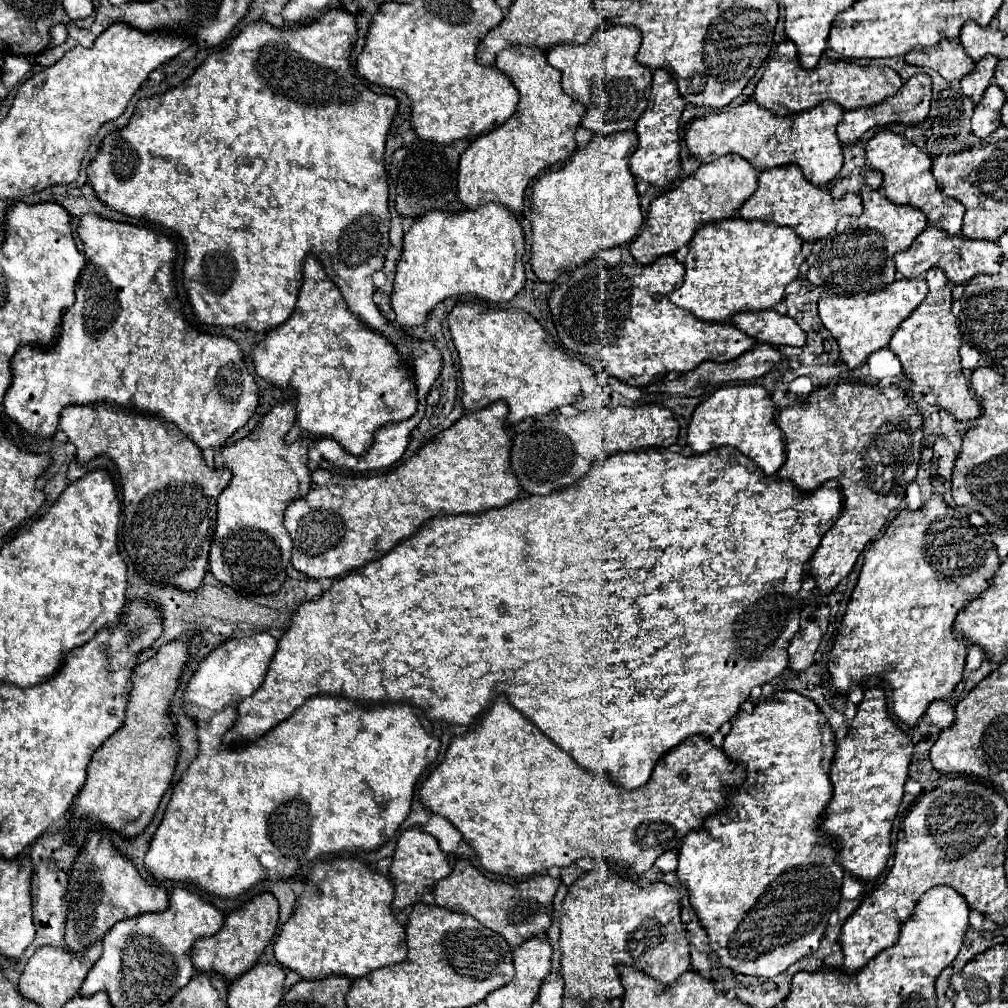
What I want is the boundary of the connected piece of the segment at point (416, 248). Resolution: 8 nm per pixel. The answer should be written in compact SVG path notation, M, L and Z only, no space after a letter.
M486 204L476 210L440 212L418 218L404 234L404 250L398 260L392 310L400 326L422 326L438 302L446 298L474 296L492 304L510 302L524 288L524 232L516 216L502 204Z

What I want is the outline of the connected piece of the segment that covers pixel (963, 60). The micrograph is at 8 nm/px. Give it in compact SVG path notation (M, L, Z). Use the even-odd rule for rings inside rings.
M942 40L932 48L918 48L904 56L912 66L932 68L946 80L962 80L974 70L974 62L966 56L958 40Z

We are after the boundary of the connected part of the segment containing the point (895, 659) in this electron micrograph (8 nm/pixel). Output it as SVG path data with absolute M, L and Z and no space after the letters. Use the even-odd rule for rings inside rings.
M940 496L930 498L916 512L902 510L888 524L884 536L874 540L864 552L856 588L828 658L830 690L848 692L854 684L884 682L892 690L896 718L908 728L916 726L926 708L936 700L948 700L962 680L968 646L952 634L952 624L960 608L988 590L998 566L986 520L974 510L950 508Z

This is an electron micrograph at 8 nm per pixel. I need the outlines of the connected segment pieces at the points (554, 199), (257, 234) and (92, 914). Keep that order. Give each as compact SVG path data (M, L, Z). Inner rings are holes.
M634 130L594 136L572 160L556 172L542 174L530 194L532 270L540 282L554 282L570 266L590 262L598 252L634 240L642 228L636 180L628 160L638 146Z
M330 10L326 12L318 22L312 22L308 26L302 26L298 30L280 30L274 26L268 26L264 22L252 22L248 24L232 42L230 46L226 46L224 50L212 52L198 68L196 72L184 80L180 86L168 90L166 94L160 96L152 96L152 98L142 98L136 104L136 112L132 116L132 120L128 122L126 128L122 130L114 130L110 132L100 148L98 154L94 156L94 160L88 166L88 180L96 192L96 196L110 208L114 208L116 212L122 212L130 218L140 218L140 220L148 220L150 224L158 224L162 228L170 228L176 234L182 236L184 244L186 244L186 262L184 262L184 288L188 292L188 302L192 306L192 314L196 318L196 322L206 324L206 326L224 326L224 328L236 328L236 326L246 326L252 332L270 332L276 326L280 326L286 318L289 318L294 312L296 306L298 292L302 286L302 262L304 256L308 254L316 254L320 264L324 266L324 270L328 272L330 280L340 288L348 310L362 320L366 326L370 326L374 332L382 334L384 338L388 338L396 350L400 352L400 356L408 362L410 370L414 372L414 380L416 380L416 388L418 388L418 410L412 418L404 420L404 422L396 422L396 424L388 424L382 426L376 432L374 444L372 448L364 454L364 456L352 456L348 454L338 442L334 440L318 440L316 448L318 452L332 462L338 468L346 468L346 470L354 470L354 472L364 472L364 470L384 470L394 466L402 454L406 452L408 446L408 438L410 432L416 428L416 424L420 422L420 418L424 416L424 406L426 406L426 396L432 388L432 384L436 382L440 370L442 370L442 356L440 352L430 344L430 342L420 342L420 340L412 340L404 334L400 334L400 330L396 330L384 316L382 312L376 308L376 304L372 302L372 294L374 294L374 284L372 284L372 272L380 270L384 264L384 256L388 250L388 230L390 230L390 214L388 214L388 182L386 182L386 170L384 170L384 144L386 144L386 136L392 124L392 118L396 114L398 102L394 96L386 96L386 94L374 94L368 86L364 86L364 82L354 76L354 72L350 70L350 60L348 60L348 52L352 50L356 44L356 22L354 16L348 14L346 10ZM260 310L266 310L270 314L270 318L266 322L256 320L256 314Z
M92 832L72 866L68 902L66 944L72 952L84 952L86 946L102 940L102 936L120 920L134 918L144 912L164 912L168 908L168 894L162 886L144 882L132 862L112 846L108 836Z

